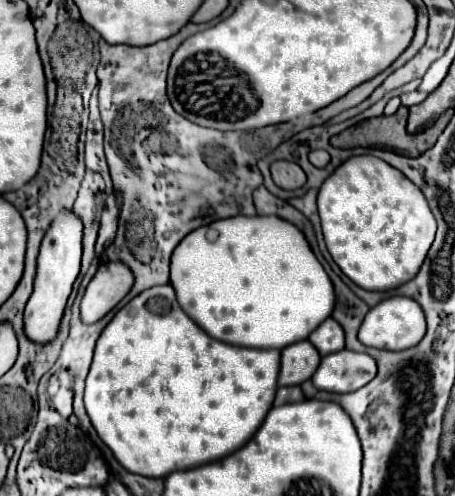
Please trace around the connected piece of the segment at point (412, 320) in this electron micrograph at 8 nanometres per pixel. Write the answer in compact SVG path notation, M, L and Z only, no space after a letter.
M389 297L377 303L369 313L365 315L361 329L359 329L359 341L367 347L379 347L389 351L403 351L407 347L415 347L425 335L425 315L417 301L411 297Z

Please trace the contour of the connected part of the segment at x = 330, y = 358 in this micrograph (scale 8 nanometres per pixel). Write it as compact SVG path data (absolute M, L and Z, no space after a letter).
M343 349L339 353L325 355L311 381L323 391L351 393L373 381L375 375L377 363L371 355Z

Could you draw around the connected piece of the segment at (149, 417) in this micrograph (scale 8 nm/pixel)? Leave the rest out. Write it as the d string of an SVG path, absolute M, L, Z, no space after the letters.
M167 283L133 297L103 329L87 375L85 409L101 441L127 471L165 477L179 469L217 461L243 447L273 405L277 373L277 349L247 349L215 341L183 313L175 289Z

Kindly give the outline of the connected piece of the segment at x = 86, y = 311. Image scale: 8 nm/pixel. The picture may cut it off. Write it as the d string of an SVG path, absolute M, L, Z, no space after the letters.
M101 263L81 301L81 321L93 325L103 319L131 289L133 275L123 263Z

